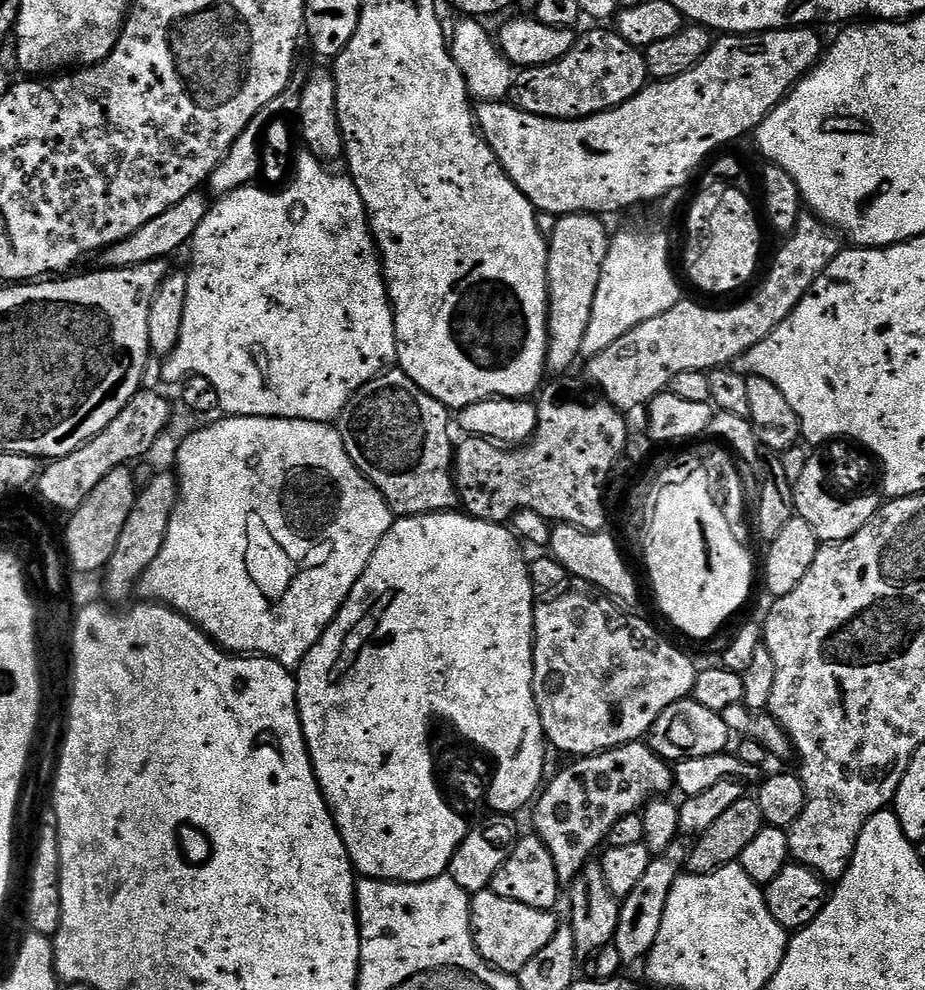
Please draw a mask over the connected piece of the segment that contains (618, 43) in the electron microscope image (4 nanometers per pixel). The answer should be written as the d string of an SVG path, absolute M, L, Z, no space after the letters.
M615 30L588 32L585 36L581 35L570 50L570 54L566 54L558 62L523 69L514 80L514 100L519 108L535 116L545 116L555 120L581 120L616 108L630 97L637 96L649 80L648 67L641 49L626 42L626 38L622 38Z

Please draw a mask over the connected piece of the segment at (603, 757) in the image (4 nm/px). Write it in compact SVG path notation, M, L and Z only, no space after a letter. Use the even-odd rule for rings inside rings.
M644 742L608 748L596 756L573 759L569 764L572 765L562 769L553 780L551 777L543 785L538 799L530 808L532 824L536 827L533 828L535 835L540 837L546 850L550 850L550 858L554 858L554 870L558 870L558 878L564 886L572 885L581 870L597 855L596 847L607 841L610 826L614 826L618 818L631 812L640 812L648 801L663 797L674 788L673 765L653 752Z

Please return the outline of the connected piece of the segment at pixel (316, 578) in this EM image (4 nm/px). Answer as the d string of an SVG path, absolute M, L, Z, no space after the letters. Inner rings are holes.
M225 415L223 419L217 424L205 423L194 434L190 434L190 438L179 441L174 475L179 483L180 493L172 511L170 526L166 530L166 542L162 542L158 558L154 558L154 562L150 562L147 570L140 575L138 592L139 595L144 595L141 597L145 601L164 604L167 608L182 613L225 652L266 656L269 660L277 660L283 668L295 670L332 625L340 607L348 601L350 590L354 590L358 578L362 578L366 566L370 566L370 558L374 558L378 542L386 538L394 523L394 513L381 492L360 473L358 466L354 466L350 454L346 454L339 427L323 420L230 415Z

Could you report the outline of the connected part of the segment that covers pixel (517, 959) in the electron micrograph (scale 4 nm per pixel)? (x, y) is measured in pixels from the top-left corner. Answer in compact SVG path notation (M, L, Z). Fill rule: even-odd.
M490 890L475 893L470 903L474 946L484 961L499 972L519 974L522 966L526 966L526 962L530 962L538 950L543 950L550 943L558 927L555 911L522 906L522 902L510 902L510 898L502 898Z

